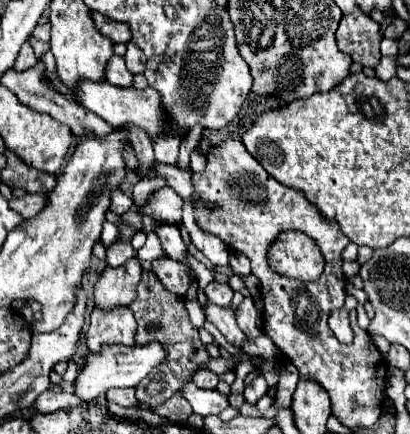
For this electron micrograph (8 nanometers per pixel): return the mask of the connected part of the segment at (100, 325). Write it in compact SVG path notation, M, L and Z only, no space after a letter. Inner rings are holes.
M116 306L116 310L92 310L86 342L90 352L98 352L100 344L134 344L136 320L128 306Z

